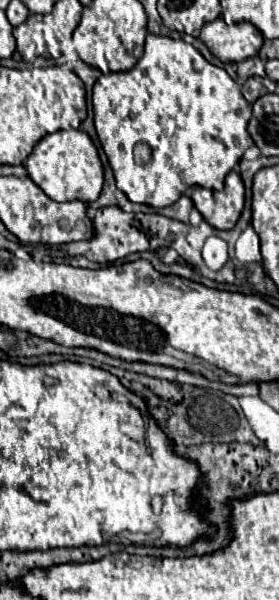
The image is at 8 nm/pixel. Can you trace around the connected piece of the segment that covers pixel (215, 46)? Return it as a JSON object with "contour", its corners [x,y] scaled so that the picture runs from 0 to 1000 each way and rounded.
{"contour":[[[799,30],[742,37],[713,63],[792,103],[885,100],[900,93],[921,93],[928,80],[943,77],[943,57],[928,57],[914,43],[900,43],[892,37],[814,43]]]}

